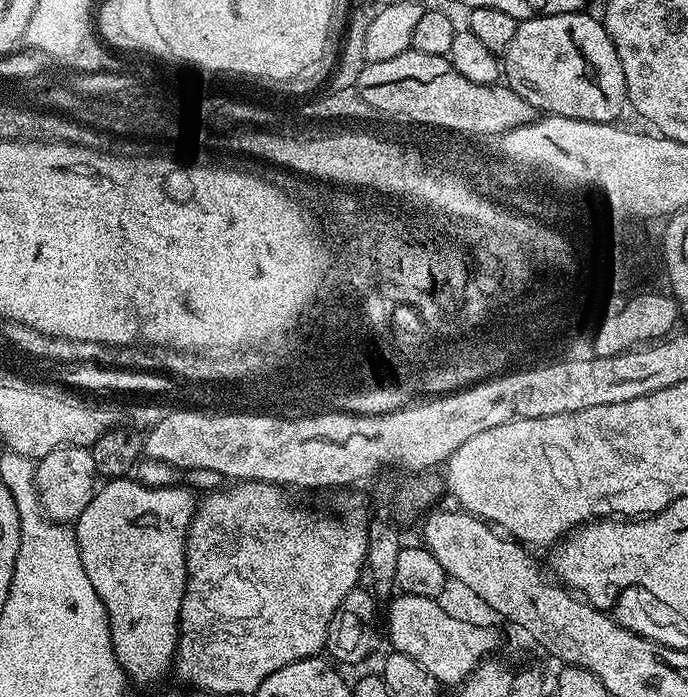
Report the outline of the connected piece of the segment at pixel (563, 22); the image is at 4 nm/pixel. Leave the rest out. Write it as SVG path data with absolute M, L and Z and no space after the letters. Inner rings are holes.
M563 12L519 21L514 42L502 53L502 76L507 87L526 98L537 113L610 124L626 108L622 62L603 23L586 13Z

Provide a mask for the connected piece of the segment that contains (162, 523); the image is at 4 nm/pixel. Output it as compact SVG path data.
M132 479L107 481L74 521L74 527L86 578L90 578L106 606L114 654L125 677L129 681L156 680L174 664L180 638L180 607L188 581L186 538L198 500L188 488L147 488Z

